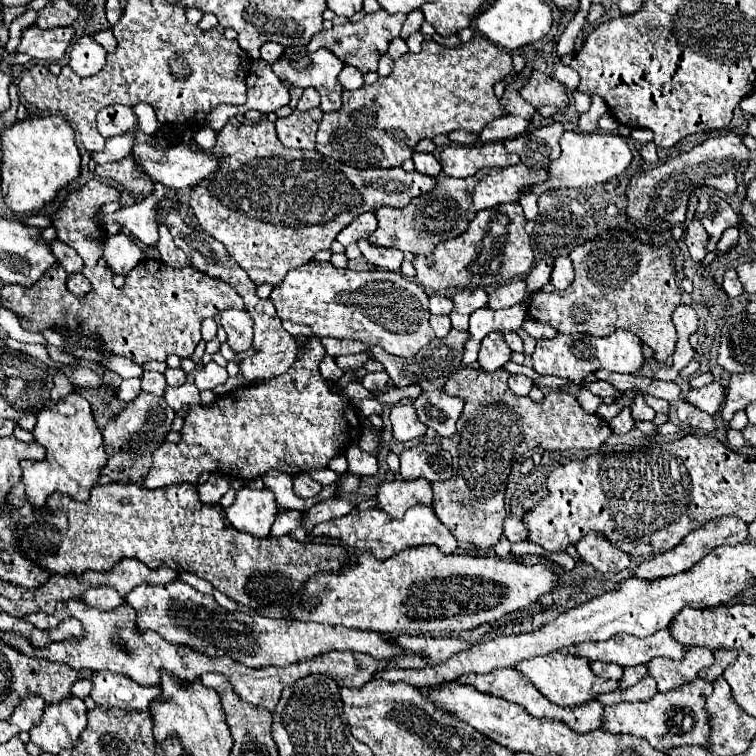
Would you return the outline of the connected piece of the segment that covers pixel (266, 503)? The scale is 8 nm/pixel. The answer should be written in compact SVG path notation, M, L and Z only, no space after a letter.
M243 487L237 491L235 501L225 509L229 523L243 533L253 537L267 537L277 515L277 501L267 489L249 489Z

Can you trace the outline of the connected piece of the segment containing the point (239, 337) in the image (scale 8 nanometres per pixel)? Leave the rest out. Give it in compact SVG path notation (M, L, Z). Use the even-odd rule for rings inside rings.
M227 309L221 313L221 327L227 333L227 343L235 353L247 351L253 341L253 319L243 309Z

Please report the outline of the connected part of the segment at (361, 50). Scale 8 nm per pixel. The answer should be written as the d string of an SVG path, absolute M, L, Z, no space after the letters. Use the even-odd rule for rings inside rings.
M377 11L377 13L369 13L365 15L359 23L345 23L345 25L335 25L329 31L319 31L317 35L313 35L313 39L305 45L307 51L317 51L319 47L329 49L335 57L339 57L345 65L353 65L357 67L361 73L369 73L369 71L377 71L377 61L383 53L387 53L389 43L399 37L399 31L405 23L407 15L401 13L385 13L385 11Z

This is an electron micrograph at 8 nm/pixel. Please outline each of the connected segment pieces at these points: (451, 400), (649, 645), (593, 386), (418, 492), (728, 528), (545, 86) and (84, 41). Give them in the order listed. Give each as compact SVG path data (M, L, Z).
M423 391L413 405L421 423L435 429L439 437L453 437L455 423L465 403L461 397L453 397L443 391Z
M661 629L649 637L635 635L613 635L609 641L589 641L577 645L577 655L589 661L605 661L617 663L621 667L635 667L641 663L649 663L655 657L681 659L685 657L687 647L677 643L669 629Z
M593 381L593 383L587 383L587 387L595 393L595 395L599 395L599 397L613 397L613 399L619 399L623 393L621 391L617 391L611 383L605 383L605 381Z
M427 479L415 481L391 481L381 483L377 493L377 507L395 519L401 519L407 509L415 505L431 505L433 493Z
M717 517L717 519L711 519L709 523L705 523L703 527L699 527L697 531L689 533L687 541L683 541L675 549L659 553L659 555L655 555L655 557L639 563L637 569L635 569L635 577L641 579L641 581L653 581L653 579L669 577L669 575L685 573L685 571L693 569L693 565L703 555L707 555L709 551L713 551L715 547L721 547L721 545L739 545L739 543L745 543L745 541L747 541L747 525L741 523L741 519L737 519L737 517Z
M541 71L531 73L527 85L521 89L521 95L533 107L541 107L541 105L567 107L569 105L569 95L567 95L565 87L559 81L555 81L553 77L541 73Z
M79 37L71 47L69 67L80 77L99 73L105 65L105 49L93 37Z

